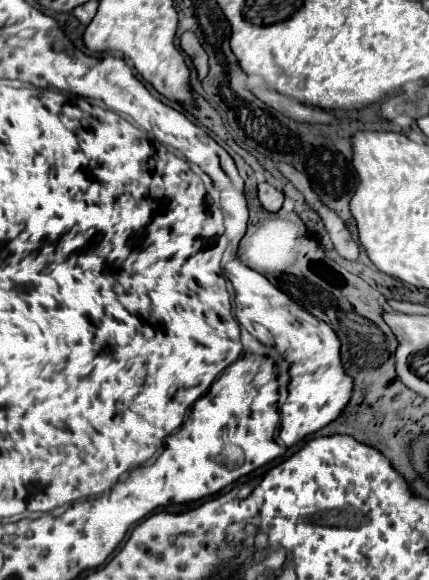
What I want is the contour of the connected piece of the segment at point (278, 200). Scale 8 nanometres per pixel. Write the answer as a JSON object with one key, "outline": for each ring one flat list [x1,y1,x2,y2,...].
{"outline":[[262,182,258,184,258,198,260,198,260,204,268,210,268,212,278,212,282,208,282,202,284,202,284,194,278,192,272,184,268,182]]}

